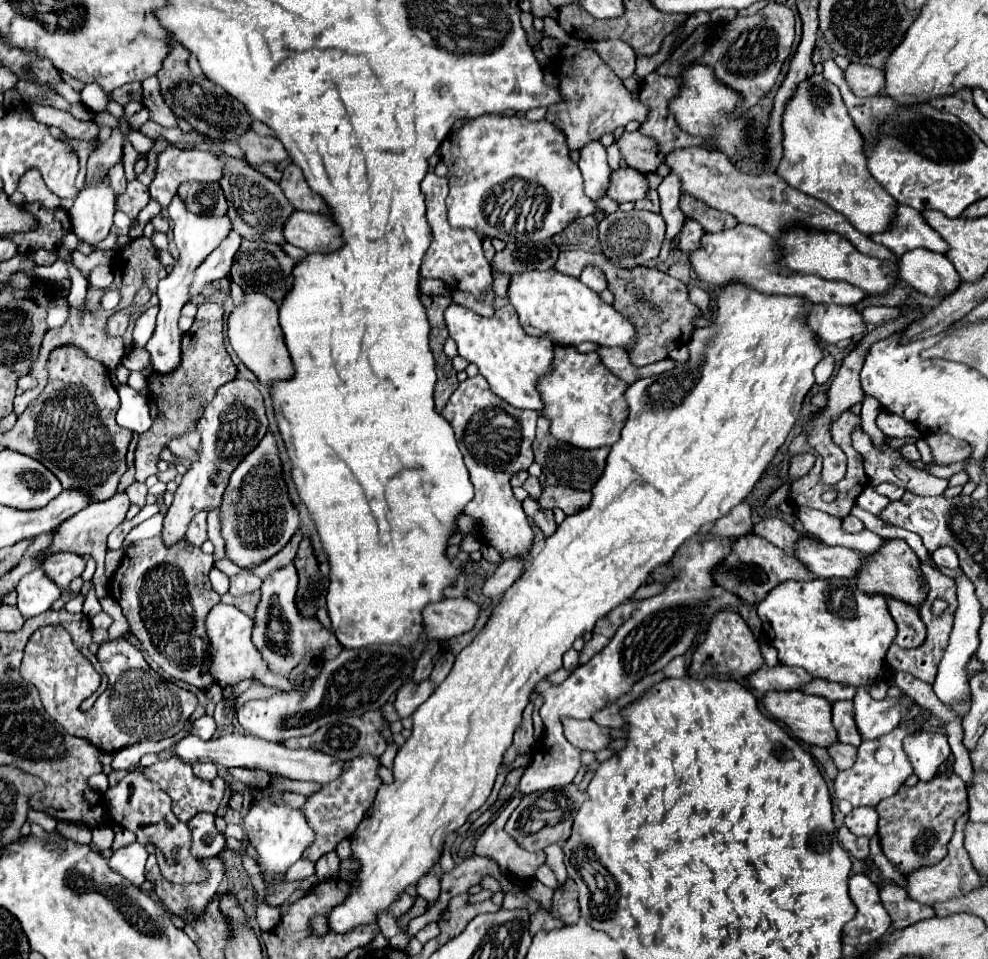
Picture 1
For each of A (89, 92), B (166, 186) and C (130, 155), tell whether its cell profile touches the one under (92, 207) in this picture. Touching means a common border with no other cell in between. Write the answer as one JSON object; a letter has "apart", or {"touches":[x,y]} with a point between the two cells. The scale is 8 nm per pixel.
{"A":"apart","B":"apart","C":"apart"}

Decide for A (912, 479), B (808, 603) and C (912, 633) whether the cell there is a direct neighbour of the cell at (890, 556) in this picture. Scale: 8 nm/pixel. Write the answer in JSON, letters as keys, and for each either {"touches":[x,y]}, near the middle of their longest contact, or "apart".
{"A":"apart","B":{"touches":[866,592]},"C":{"touches":[901,600]}}

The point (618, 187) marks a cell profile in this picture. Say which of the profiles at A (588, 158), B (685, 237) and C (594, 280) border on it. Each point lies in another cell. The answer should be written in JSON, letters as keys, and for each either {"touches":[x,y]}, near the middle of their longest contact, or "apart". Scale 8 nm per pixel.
{"A":{"touches":[608,182]},"B":"apart","C":"apart"}

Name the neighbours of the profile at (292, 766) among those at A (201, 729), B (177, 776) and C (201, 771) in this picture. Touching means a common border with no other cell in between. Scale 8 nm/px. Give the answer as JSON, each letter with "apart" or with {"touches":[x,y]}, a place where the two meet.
{"A":{"touches":[200,737]},"B":{"touches":[182,760]},"C":{"touches":[205,762]}}

